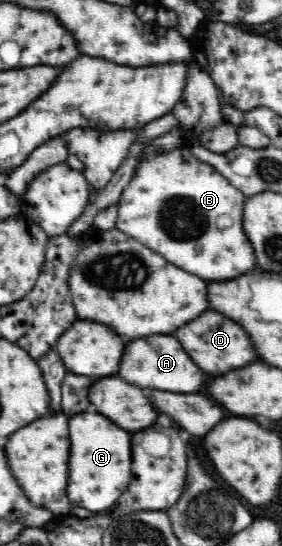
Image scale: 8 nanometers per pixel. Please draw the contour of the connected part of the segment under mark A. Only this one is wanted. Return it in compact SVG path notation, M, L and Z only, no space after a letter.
M152 335L146 339L136 339L126 345L126 353L122 353L120 375L138 387L176 391L176 393L194 393L204 385L202 371L194 365L188 353L182 349L178 339L170 335Z

